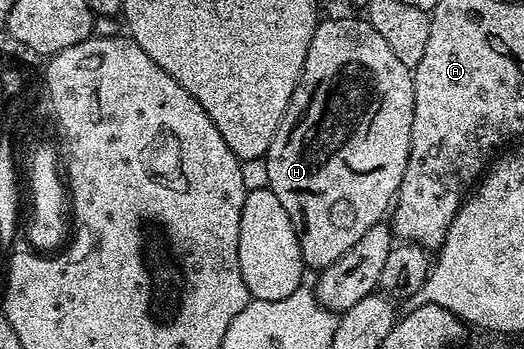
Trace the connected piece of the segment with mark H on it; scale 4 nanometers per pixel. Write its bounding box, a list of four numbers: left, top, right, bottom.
[265,18,413,269]

